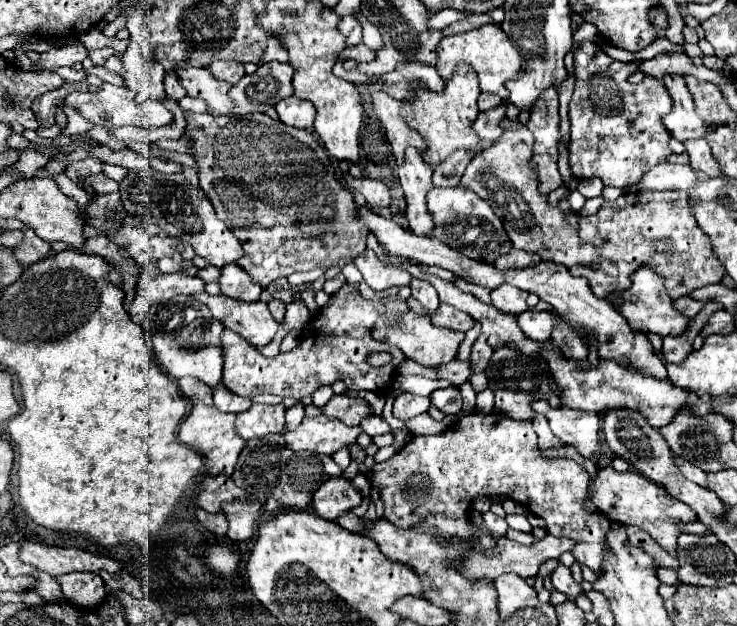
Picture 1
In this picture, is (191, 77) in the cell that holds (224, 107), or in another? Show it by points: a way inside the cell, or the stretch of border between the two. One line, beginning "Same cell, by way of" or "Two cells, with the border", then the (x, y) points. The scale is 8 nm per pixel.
Same cell, by way of (207, 88)

